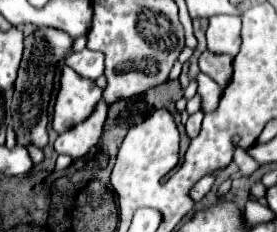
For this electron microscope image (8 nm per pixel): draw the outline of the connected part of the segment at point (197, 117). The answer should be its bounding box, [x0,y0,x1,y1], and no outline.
[186,112,204,138]

